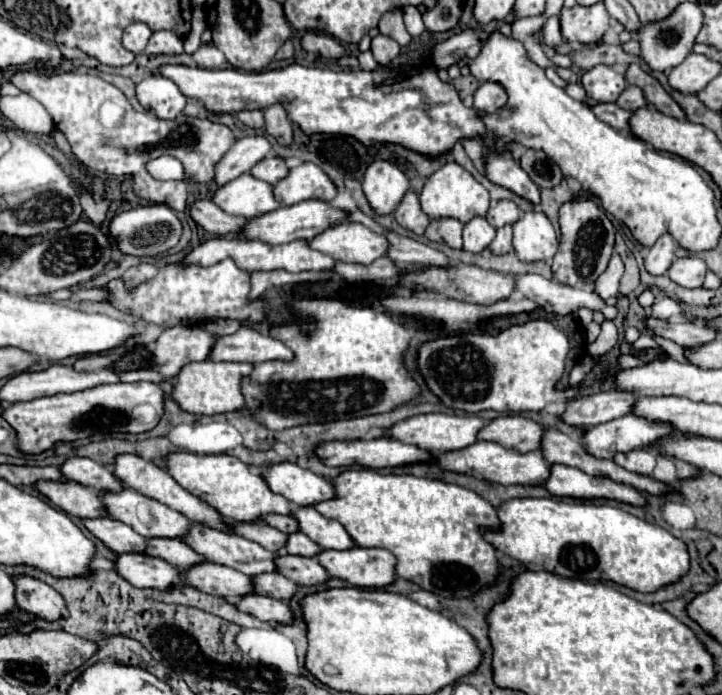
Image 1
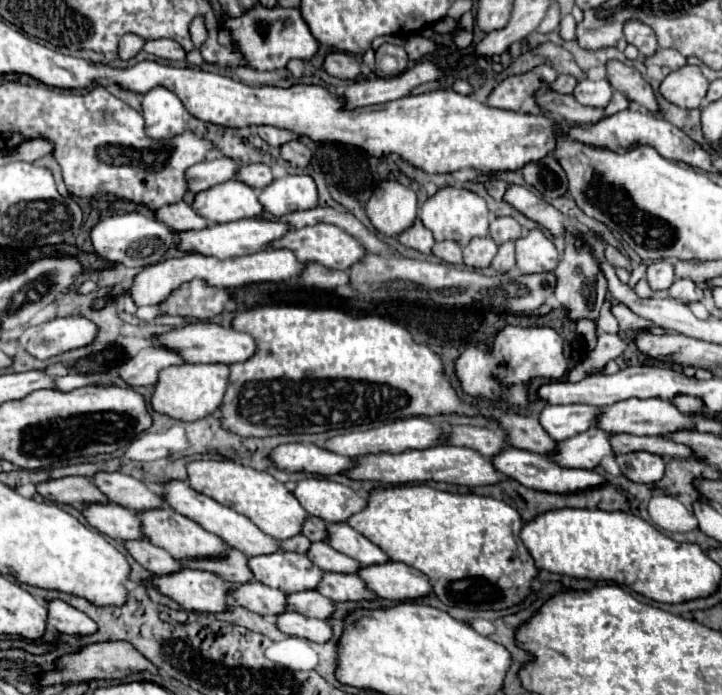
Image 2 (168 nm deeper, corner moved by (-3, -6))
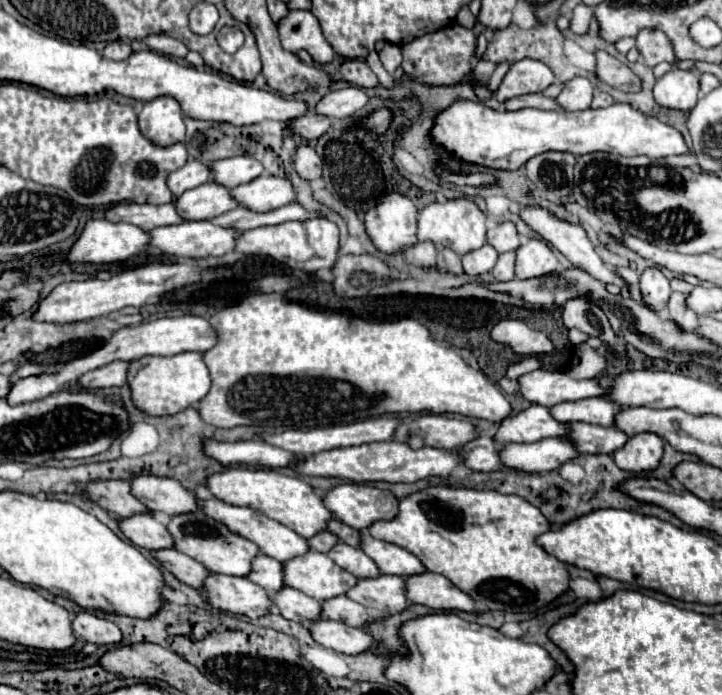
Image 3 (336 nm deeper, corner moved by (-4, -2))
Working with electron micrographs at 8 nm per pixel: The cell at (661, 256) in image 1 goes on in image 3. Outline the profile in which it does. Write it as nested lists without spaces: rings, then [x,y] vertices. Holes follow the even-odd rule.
[[[647,268],[641,274],[639,288],[641,288],[641,300],[647,308],[661,312],[667,306],[671,290],[669,290],[669,280],[661,274],[661,270]]]

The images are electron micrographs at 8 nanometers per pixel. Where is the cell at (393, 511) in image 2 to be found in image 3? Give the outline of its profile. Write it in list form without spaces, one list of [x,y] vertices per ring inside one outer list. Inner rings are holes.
[[[435,486],[415,492],[401,500],[399,516],[389,522],[371,524],[367,532],[391,544],[397,544],[411,554],[419,556],[427,564],[429,572],[443,574],[453,580],[457,588],[475,596],[483,610],[501,610],[501,612],[535,612],[551,604],[563,592],[569,590],[569,572],[567,566],[555,556],[547,554],[535,540],[537,536],[551,530],[549,520],[541,510],[521,496],[505,496],[493,490],[473,490],[473,488],[449,488]]]

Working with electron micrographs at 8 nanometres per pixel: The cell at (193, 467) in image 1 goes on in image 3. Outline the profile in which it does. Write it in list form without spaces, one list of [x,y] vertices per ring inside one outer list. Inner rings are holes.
[[[227,468],[225,472],[213,474],[207,480],[207,488],[223,502],[233,506],[249,506],[259,510],[261,514],[285,524],[287,528],[295,528],[299,536],[313,538],[315,534],[327,530],[327,524],[333,520],[333,514],[327,510],[323,498],[301,478],[285,476],[275,470],[251,470],[251,468]]]

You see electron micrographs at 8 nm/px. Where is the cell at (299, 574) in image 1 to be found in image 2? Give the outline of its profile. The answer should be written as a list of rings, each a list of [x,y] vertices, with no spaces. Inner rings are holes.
[[[326,572],[322,576],[322,580],[318,582],[316,590],[334,600],[334,602],[342,602],[342,600],[370,600],[374,598],[374,594],[366,588],[366,584],[356,576],[356,574],[338,574],[338,572]]]

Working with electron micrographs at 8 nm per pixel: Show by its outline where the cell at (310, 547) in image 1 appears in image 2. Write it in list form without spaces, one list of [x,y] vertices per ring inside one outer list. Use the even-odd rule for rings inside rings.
[[[314,542],[310,546],[310,550],[306,552],[306,556],[324,572],[342,572],[342,574],[354,574],[360,564],[352,558],[348,558],[342,552],[336,552],[334,548],[330,548],[326,542]]]

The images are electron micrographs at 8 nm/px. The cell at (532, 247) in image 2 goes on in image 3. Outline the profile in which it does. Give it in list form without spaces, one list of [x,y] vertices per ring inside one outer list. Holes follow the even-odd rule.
[[[533,238],[527,244],[519,246],[517,258],[515,258],[515,276],[519,280],[539,278],[559,270],[561,270],[559,260],[545,240]]]

